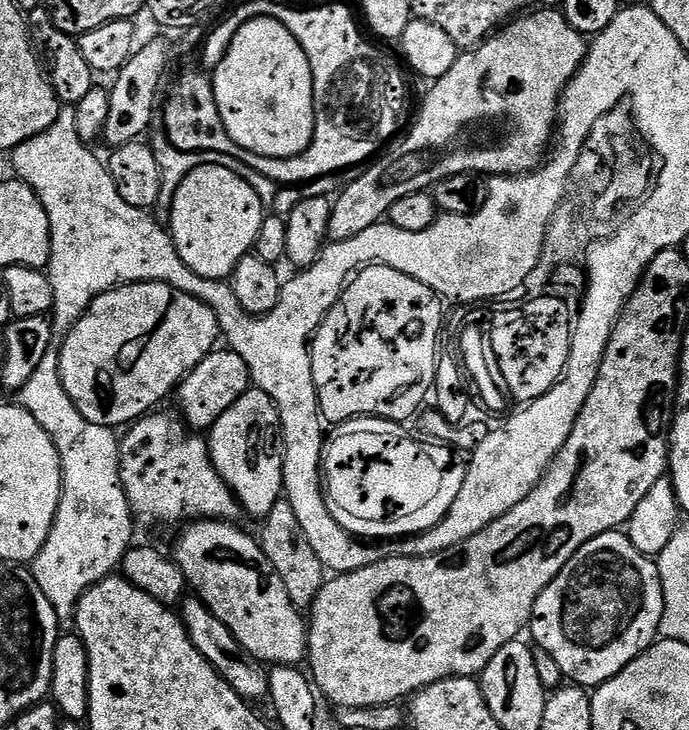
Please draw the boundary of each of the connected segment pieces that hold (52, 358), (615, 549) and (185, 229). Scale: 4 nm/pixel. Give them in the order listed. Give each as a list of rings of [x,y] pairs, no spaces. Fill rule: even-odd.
[[[56,342],[46,350],[46,358],[42,358],[30,382],[19,388],[18,404],[46,430],[58,450],[62,485],[58,510],[50,534],[30,567],[38,590],[42,590],[50,606],[54,606],[61,625],[68,626],[75,621],[76,607],[86,590],[113,575],[128,549],[133,547],[134,513],[122,486],[121,437],[111,428],[90,422],[82,410],[74,406],[62,382],[60,350],[61,345]]]
[[[617,530],[604,532],[586,542],[586,546],[562,566],[534,606],[530,633],[536,639],[535,647],[558,662],[558,670],[562,670],[565,678],[585,690],[595,690],[656,643],[663,613],[664,591],[657,561],[639,553],[627,535]]]
[[[206,164],[191,170],[193,172],[177,186],[176,193],[172,196],[172,241],[182,262],[186,262],[186,266],[190,266],[194,274],[211,280],[228,280],[239,266],[240,259],[253,251],[258,230],[266,215],[265,201],[260,199],[260,193],[254,191],[251,184],[222,166]]]

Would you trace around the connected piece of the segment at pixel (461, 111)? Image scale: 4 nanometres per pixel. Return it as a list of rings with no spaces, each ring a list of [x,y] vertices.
[[[536,10],[513,19],[477,48],[461,51],[447,74],[429,87],[432,89],[420,108],[420,116],[418,112],[409,127],[408,137],[380,157],[380,163],[370,166],[370,170],[343,185],[332,206],[329,237],[345,240],[354,238],[354,234],[362,234],[362,230],[381,223],[398,198],[429,191],[451,176],[475,174],[480,178],[495,178],[522,176],[525,172],[536,171],[549,155],[558,128],[564,88],[584,65],[588,49],[585,37],[570,26],[563,11]]]

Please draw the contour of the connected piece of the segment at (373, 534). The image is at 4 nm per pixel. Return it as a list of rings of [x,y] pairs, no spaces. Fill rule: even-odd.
[[[357,418],[335,425],[324,442],[322,487],[326,493],[328,509],[332,517],[334,517],[347,532],[351,532],[352,535],[357,538],[407,538],[416,535],[417,532],[425,532],[426,529],[433,528],[450,510],[450,506],[454,502],[457,491],[460,489],[462,480],[465,477],[466,466],[457,463],[453,452],[450,450],[440,451],[439,449],[426,449],[425,447],[421,447],[419,442],[414,442],[412,438],[400,438],[397,429],[392,428],[391,424],[385,426],[379,418]]]

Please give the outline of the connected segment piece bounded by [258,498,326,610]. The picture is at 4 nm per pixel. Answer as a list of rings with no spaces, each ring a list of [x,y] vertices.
[[[286,498],[280,499],[263,524],[264,529],[258,532],[260,548],[266,558],[270,558],[270,566],[274,566],[278,578],[282,578],[286,585],[290,602],[298,609],[311,609],[312,603],[326,583],[326,569],[322,566],[318,554],[314,554],[314,549],[306,542],[306,534],[302,534],[302,526],[298,526],[298,518],[294,515],[294,506],[290,506]]]

